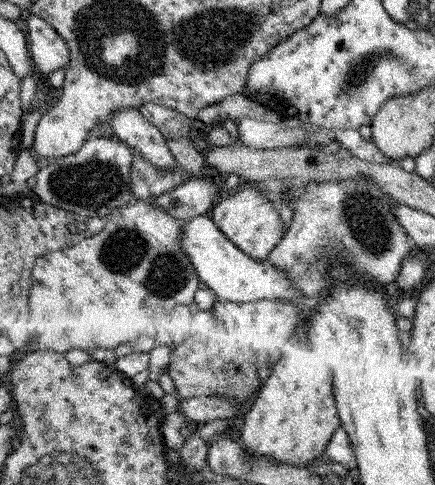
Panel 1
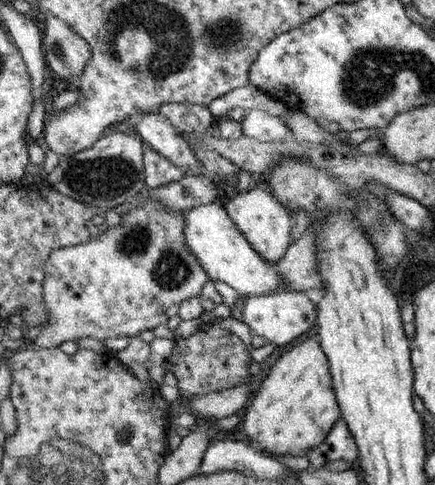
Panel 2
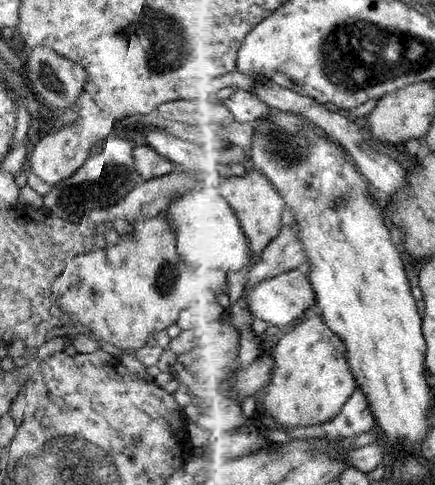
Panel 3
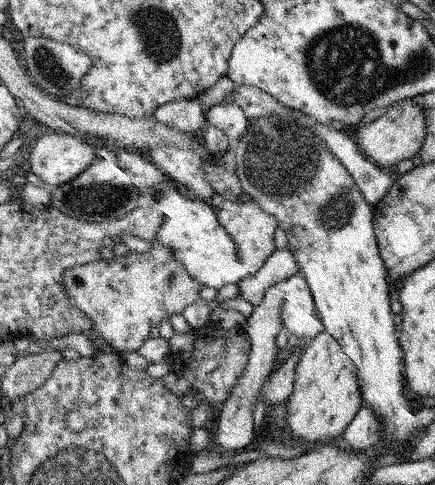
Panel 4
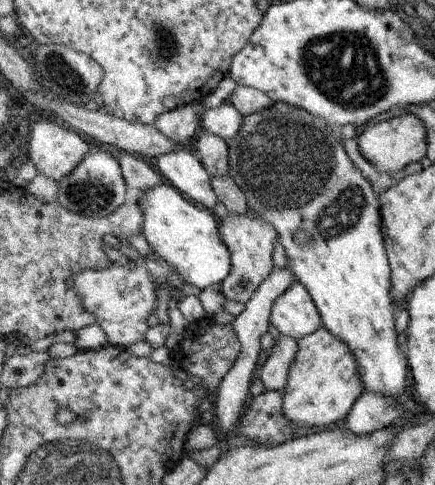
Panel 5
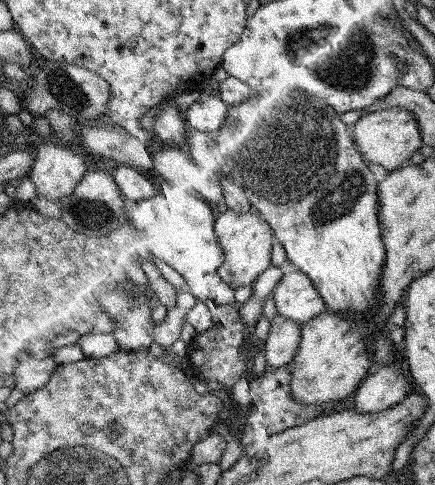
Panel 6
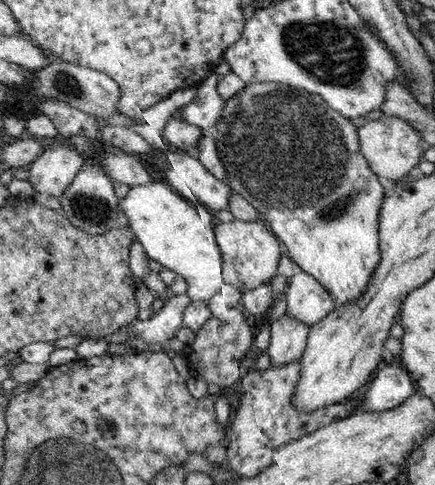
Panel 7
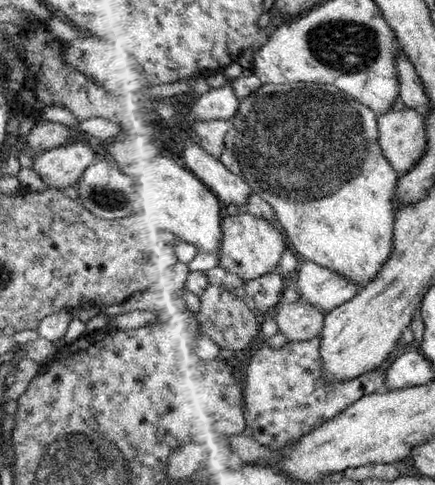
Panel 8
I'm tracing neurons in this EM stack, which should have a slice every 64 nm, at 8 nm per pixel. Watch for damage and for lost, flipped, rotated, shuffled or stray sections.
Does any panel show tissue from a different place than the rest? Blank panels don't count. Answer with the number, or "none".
none

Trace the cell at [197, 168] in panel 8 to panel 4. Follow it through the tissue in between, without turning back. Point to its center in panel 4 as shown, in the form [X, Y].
[184, 167]

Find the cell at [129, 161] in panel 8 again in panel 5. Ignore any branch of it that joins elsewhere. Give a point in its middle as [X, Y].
[139, 176]

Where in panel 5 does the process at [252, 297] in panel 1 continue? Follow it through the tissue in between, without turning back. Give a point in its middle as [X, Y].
[186, 235]

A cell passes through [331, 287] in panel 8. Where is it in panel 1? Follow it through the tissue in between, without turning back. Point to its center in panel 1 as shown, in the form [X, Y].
[264, 324]

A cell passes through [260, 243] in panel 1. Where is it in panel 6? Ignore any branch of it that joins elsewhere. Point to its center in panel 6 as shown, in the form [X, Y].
[247, 239]

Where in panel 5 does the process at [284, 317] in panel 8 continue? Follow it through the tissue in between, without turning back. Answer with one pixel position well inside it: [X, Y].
[284, 353]

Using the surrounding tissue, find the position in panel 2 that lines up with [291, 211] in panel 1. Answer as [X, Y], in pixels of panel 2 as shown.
[308, 205]

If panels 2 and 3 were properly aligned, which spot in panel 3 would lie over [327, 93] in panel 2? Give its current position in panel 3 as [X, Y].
[316, 73]

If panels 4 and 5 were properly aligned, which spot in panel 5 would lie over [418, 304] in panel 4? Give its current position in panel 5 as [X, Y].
[427, 310]

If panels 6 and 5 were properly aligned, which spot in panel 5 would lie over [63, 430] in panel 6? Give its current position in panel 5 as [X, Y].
[55, 423]

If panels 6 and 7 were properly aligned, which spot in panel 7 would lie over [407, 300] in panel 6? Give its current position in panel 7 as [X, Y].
[404, 306]

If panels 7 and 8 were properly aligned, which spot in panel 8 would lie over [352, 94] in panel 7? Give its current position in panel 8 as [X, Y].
[373, 87]

